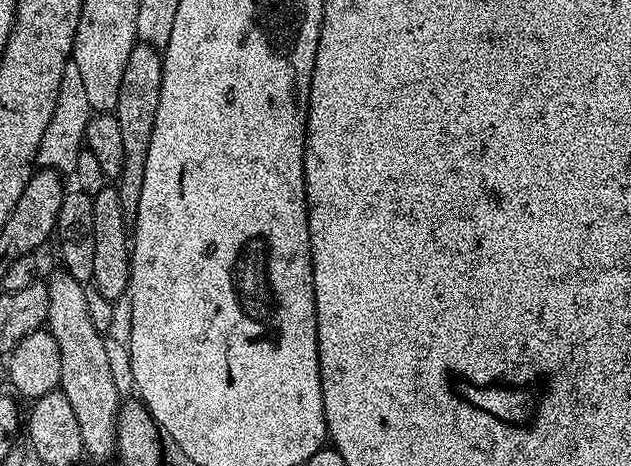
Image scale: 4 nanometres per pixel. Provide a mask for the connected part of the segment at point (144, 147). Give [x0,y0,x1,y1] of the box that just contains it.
[114,42,164,213]

